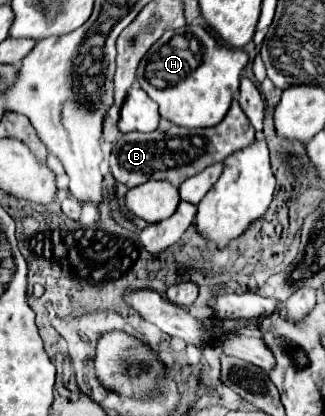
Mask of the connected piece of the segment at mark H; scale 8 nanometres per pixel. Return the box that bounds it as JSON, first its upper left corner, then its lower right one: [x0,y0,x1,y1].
[136,24,246,128]

